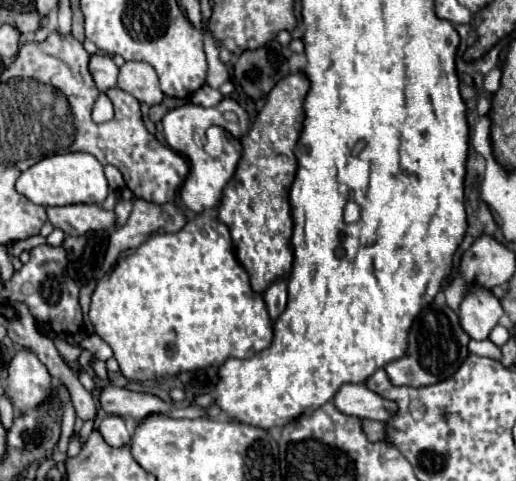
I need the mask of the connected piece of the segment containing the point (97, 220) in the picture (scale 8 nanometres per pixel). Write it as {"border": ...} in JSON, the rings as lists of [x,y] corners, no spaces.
{"border":[[[64,205],[46,207],[48,221],[62,229],[66,235],[84,235],[86,231],[102,231],[116,223],[112,211],[104,211],[98,205]]]}

